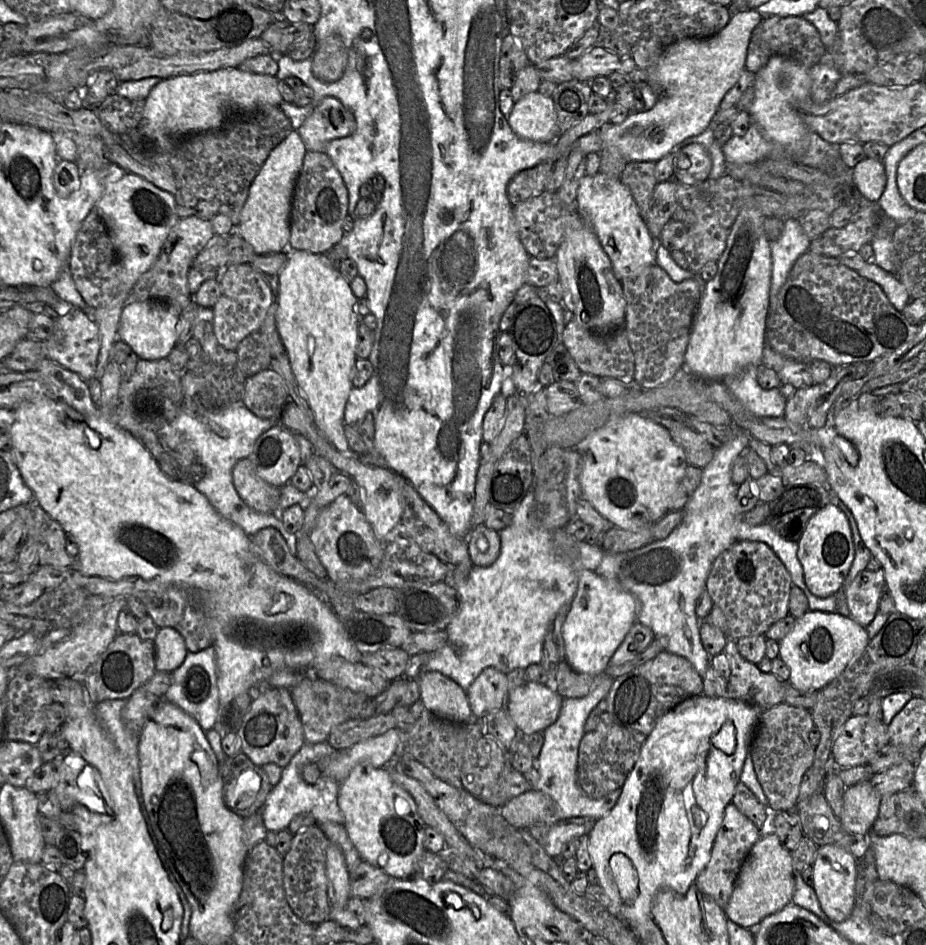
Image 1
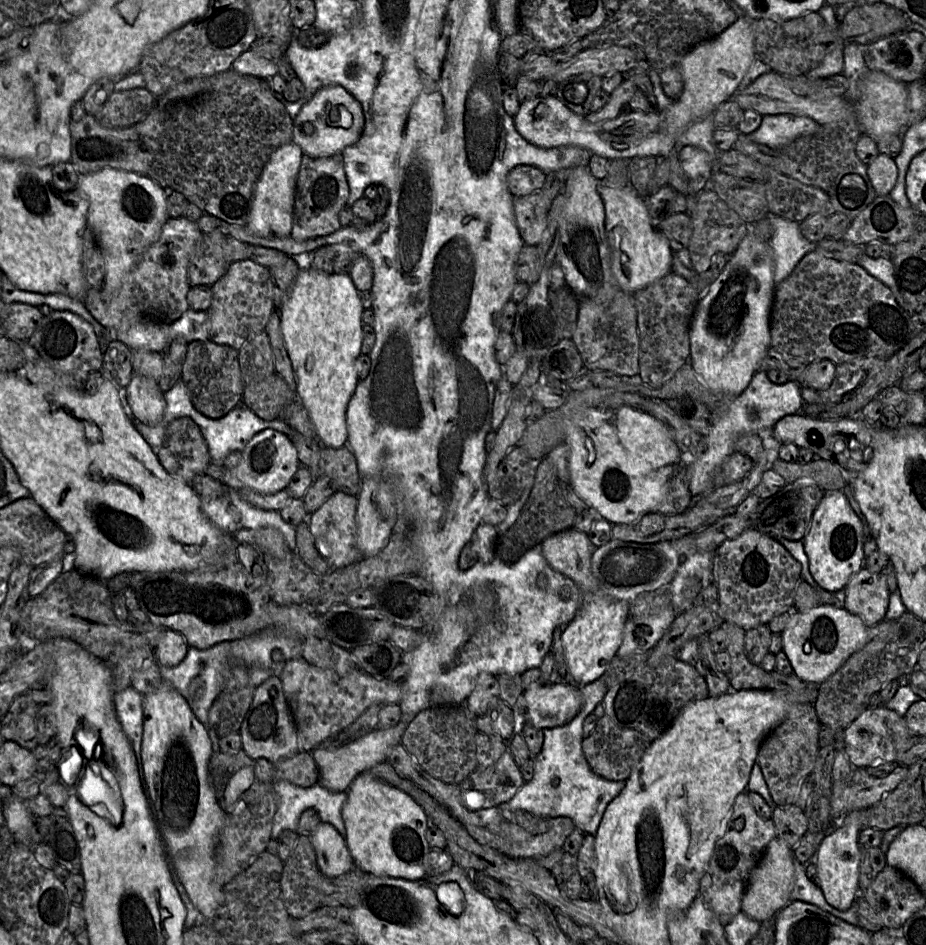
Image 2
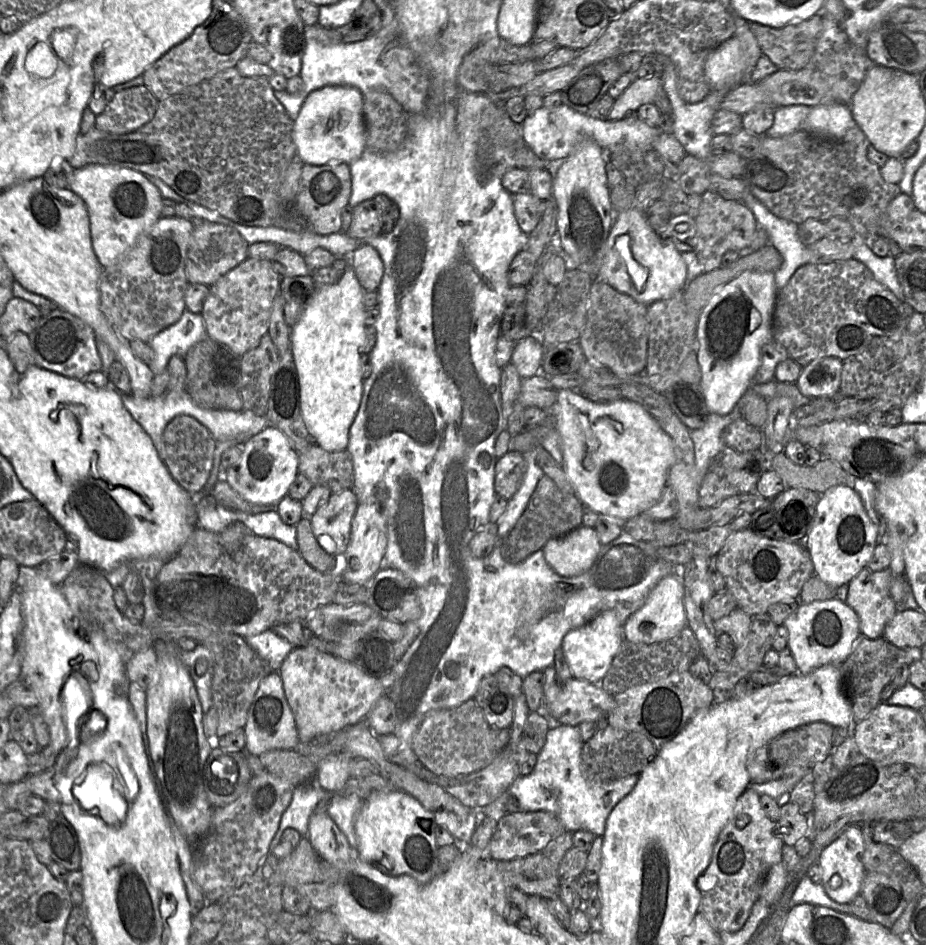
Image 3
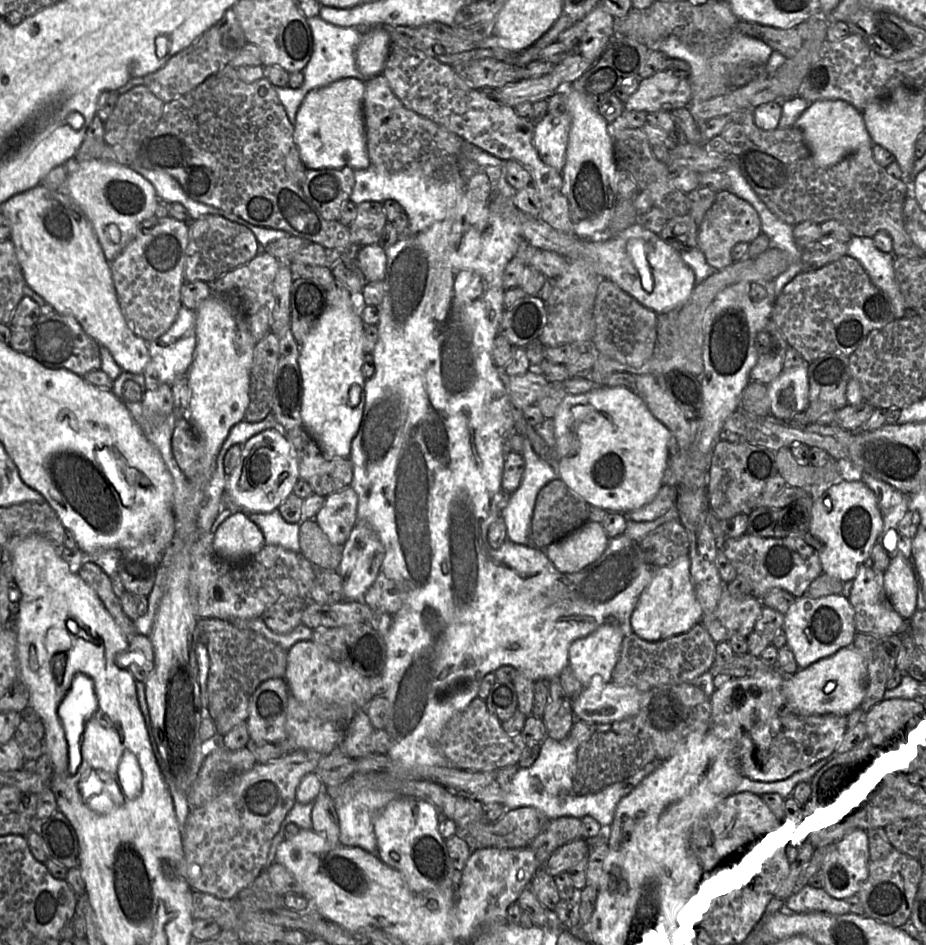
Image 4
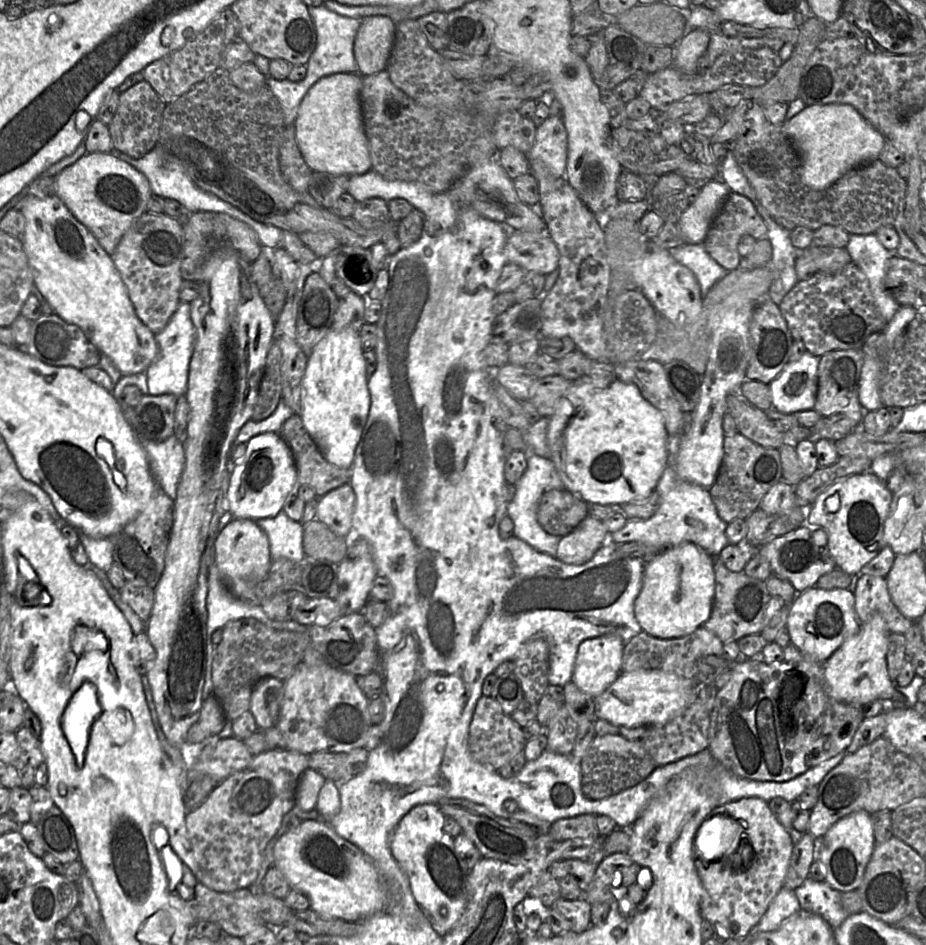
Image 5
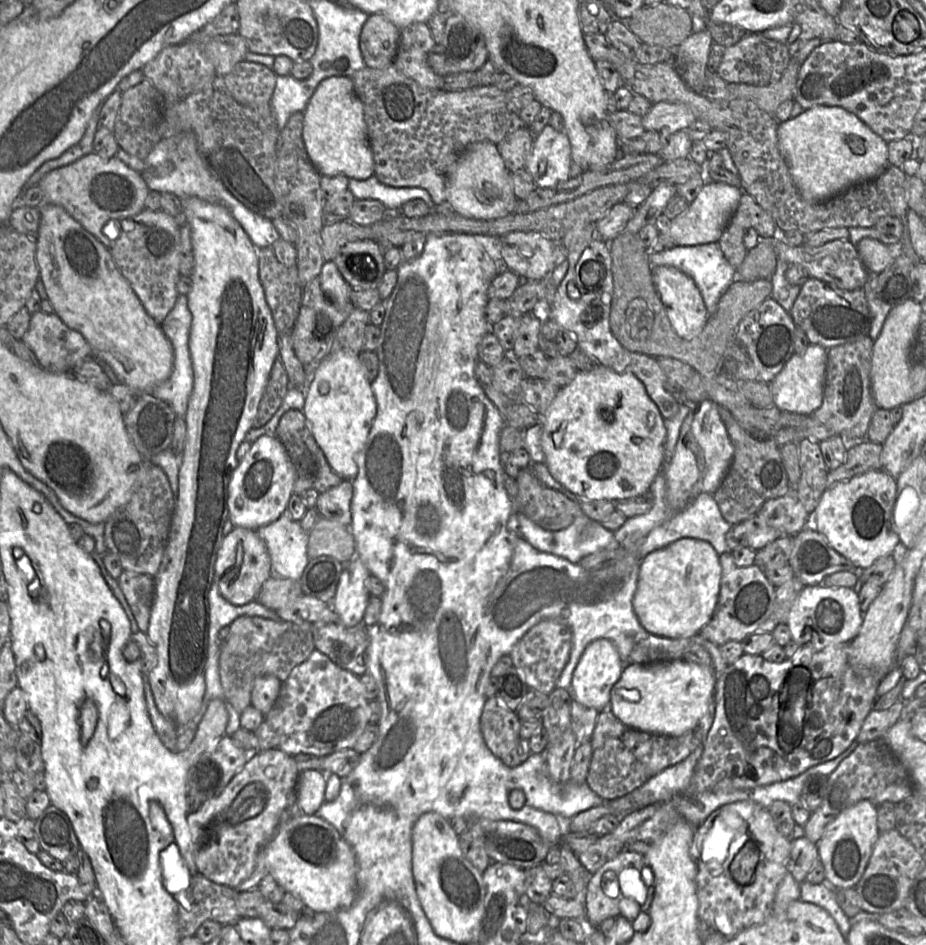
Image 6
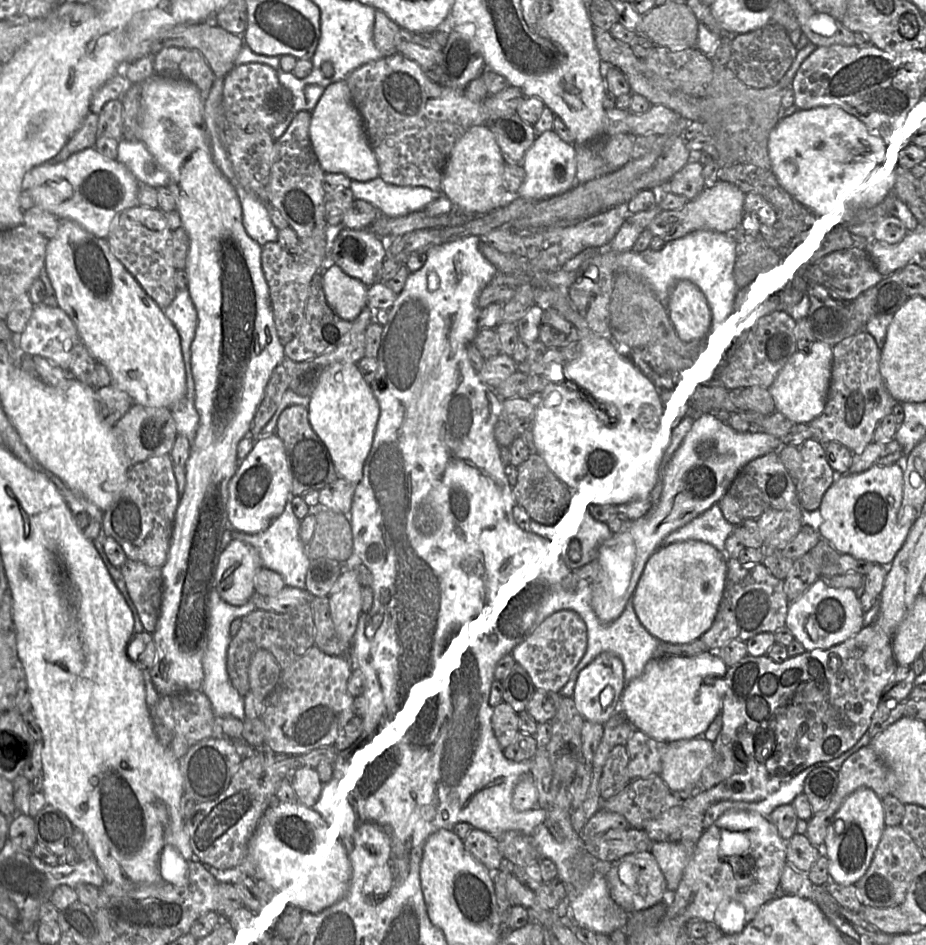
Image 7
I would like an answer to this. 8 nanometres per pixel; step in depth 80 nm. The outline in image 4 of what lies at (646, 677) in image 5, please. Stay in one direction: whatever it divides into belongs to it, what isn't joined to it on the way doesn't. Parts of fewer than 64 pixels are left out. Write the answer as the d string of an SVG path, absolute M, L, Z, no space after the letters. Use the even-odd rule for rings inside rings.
M592 680L571 701L571 707L576 720L611 725L635 716L640 709L641 695L640 690L631 686Z

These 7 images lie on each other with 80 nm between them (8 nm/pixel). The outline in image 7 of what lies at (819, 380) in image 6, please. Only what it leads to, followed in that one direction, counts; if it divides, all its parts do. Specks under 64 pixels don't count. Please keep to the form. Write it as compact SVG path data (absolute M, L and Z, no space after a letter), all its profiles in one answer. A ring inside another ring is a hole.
M815 340L809 350L798 351L787 360L768 388L775 408L794 424L809 424L824 410L831 380L833 346Z

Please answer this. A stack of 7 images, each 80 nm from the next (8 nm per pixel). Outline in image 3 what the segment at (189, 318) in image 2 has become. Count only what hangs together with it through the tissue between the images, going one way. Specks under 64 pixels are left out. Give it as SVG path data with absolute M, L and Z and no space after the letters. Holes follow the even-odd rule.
M184 310L172 325L155 335L149 342L154 359L149 365L154 375L167 369L173 355L185 356L188 350L206 337L205 323L201 313Z

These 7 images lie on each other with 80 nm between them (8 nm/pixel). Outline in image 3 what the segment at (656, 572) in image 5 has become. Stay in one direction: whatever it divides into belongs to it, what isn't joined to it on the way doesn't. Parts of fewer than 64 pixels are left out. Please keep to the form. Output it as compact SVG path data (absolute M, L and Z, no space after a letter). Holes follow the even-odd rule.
M681 569L661 579L649 594L644 605L623 624L623 639L639 644L654 644L674 637L687 627L683 603L684 587Z

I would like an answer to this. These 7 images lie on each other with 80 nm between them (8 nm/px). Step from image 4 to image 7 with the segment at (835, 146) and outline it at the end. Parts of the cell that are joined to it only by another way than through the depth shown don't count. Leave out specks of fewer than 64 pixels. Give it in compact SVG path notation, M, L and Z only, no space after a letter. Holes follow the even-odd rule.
M838 106L817 107L784 117L769 137L773 172L797 201L823 218L874 205L894 186L891 146L857 117Z

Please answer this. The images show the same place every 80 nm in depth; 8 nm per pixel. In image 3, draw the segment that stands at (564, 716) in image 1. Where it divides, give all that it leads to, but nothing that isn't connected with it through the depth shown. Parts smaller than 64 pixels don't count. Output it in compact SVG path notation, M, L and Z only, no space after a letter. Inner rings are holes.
M552 724L533 772L527 776L521 775L504 792L507 796L506 814L514 811L546 811L556 816L566 831L587 830L596 837L602 837L609 814L634 789L639 774L605 784L591 784L582 772L582 746L578 726Z

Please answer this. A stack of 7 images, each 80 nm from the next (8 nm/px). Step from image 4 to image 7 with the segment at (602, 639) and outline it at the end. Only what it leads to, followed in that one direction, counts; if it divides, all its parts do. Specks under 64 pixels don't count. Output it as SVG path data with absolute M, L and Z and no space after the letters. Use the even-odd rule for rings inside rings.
M602 652L579 673L573 699L585 720L604 725L621 708L625 687L623 662L614 653Z

